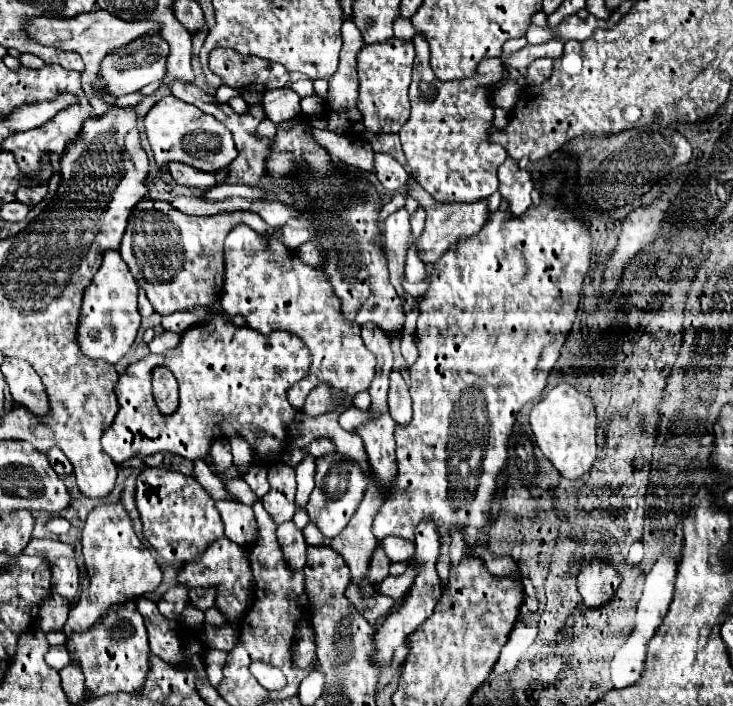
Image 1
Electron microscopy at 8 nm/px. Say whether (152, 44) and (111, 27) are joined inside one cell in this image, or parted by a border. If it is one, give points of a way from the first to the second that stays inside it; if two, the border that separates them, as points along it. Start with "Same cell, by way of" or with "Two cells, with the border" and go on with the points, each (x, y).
Two cells, with the border (91, 85), (97, 79), (99, 63), (101, 63), (105, 55), (108, 55), (116, 48), (128, 45), (139, 37), (160, 34)

